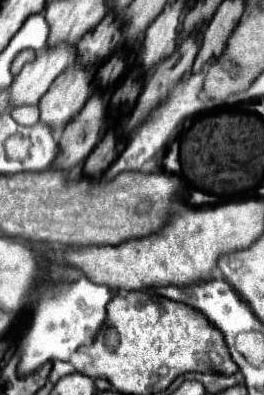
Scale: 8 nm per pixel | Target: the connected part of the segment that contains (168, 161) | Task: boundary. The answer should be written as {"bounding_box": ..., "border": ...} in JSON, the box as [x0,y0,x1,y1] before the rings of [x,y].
{"bounding_box":[162,144,182,174],"border":[[[170,144],[168,152],[166,152],[166,156],[164,156],[162,166],[164,166],[164,170],[170,172],[170,174],[178,174],[178,170],[182,170],[182,166],[180,166],[180,156],[178,156],[174,144]]]}

